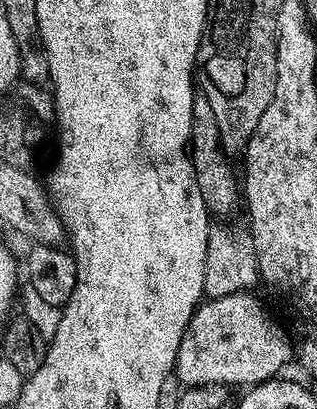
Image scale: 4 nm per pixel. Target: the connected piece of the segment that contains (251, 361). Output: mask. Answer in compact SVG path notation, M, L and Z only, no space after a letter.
M252 292L232 293L222 297L209 297L202 300L198 305L193 318L189 320L189 326L185 329L183 339L179 343L175 374L182 386L194 385L245 385L252 387L263 381L272 381L278 376L277 373L288 361L292 362L295 357L294 342L285 338L283 330L277 326L277 321L261 306L257 297L252 297Z

